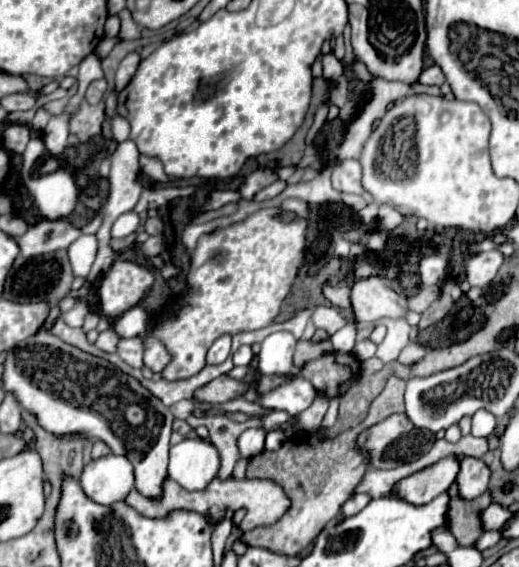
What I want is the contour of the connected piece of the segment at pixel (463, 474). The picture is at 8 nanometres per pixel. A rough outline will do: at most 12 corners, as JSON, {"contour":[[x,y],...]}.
{"contour":[[461,459],[457,483],[463,499],[487,491],[487,465]]}

